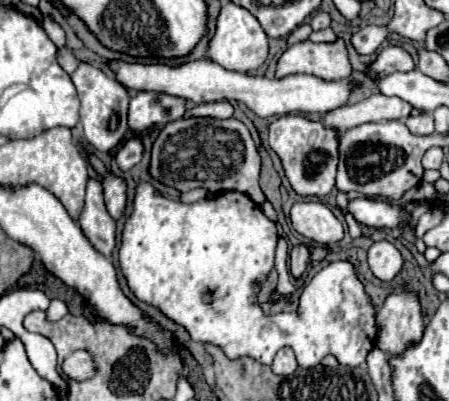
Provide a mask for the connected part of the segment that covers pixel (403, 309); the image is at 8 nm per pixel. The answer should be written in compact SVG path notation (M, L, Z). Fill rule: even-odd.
M397 290L385 298L385 304L377 308L377 338L375 346L383 348L383 352L399 352L407 340L419 340L423 334L423 314L421 314L421 304L419 304L419 292L417 290Z

